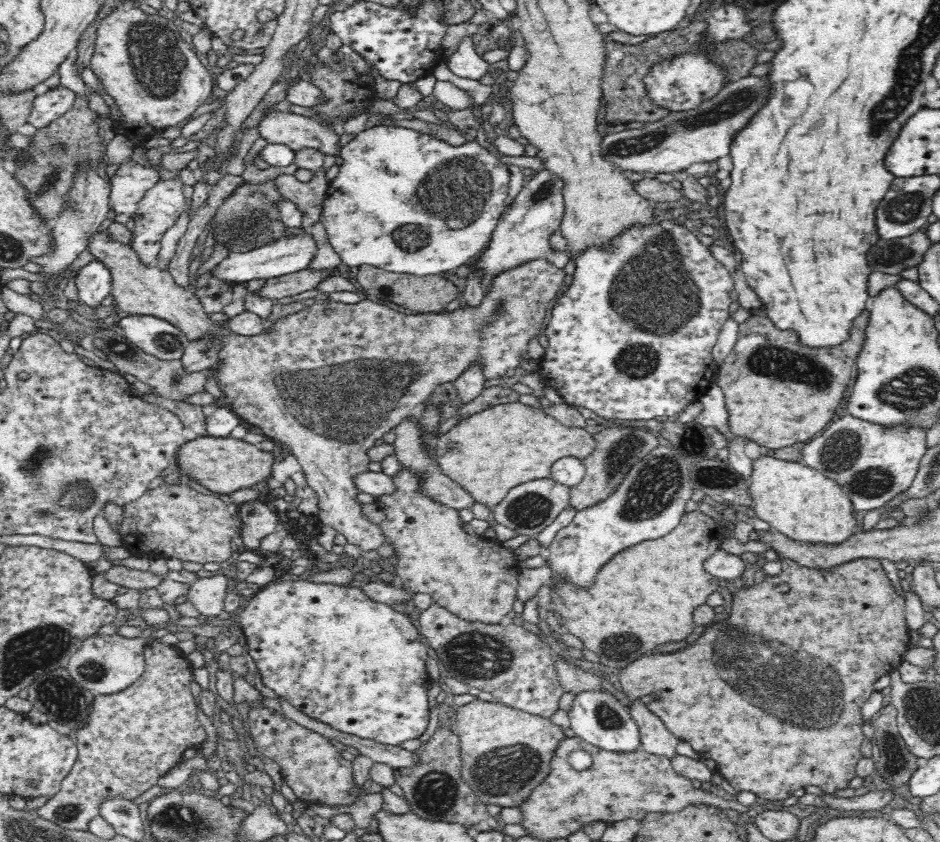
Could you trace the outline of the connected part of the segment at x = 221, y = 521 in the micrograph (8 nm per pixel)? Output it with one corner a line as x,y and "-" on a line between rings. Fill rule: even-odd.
160,485
146,491
140,498
130,504
123,506
122,527
118,530
123,536
125,548
134,556
149,557
168,557
190,560
198,564
208,564
208,562
217,562
222,564
227,561
232,554
232,536
240,527
238,519
233,519
228,511
228,506
220,499
201,494
192,488
179,485

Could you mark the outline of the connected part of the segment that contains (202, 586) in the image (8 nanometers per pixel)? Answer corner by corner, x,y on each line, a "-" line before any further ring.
227,572
212,578
196,579
191,583
187,594
188,600
206,616
218,617
224,610
224,598
233,576

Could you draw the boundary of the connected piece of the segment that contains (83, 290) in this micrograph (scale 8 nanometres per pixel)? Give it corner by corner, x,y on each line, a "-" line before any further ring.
95,256
78,270
74,278
79,302
96,309
111,294
113,280
110,269

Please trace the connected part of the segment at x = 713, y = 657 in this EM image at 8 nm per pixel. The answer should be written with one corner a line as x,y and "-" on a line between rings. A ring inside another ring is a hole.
784,558
780,562
782,572
777,576
768,575
764,581
753,586
732,590
728,617
702,627
701,635
688,644
688,647
666,653
646,652
628,666
618,669
618,679
626,696
630,700
636,700
642,696
655,695
654,700
645,703
647,708
664,721
665,727
674,736
690,742
693,750
702,758
714,760
717,772
730,783
734,791
753,792
757,797
776,802
790,798
795,791
806,786
820,787
828,794
848,787
849,782
856,776
858,761
863,758
860,753
860,746
864,742
860,708
873,693
873,684
882,676
898,670
904,662
905,652
912,647
904,598
897,593
878,560
858,558
830,569
802,566
790,558
-
784,583
788,584
789,590
779,591
778,587

